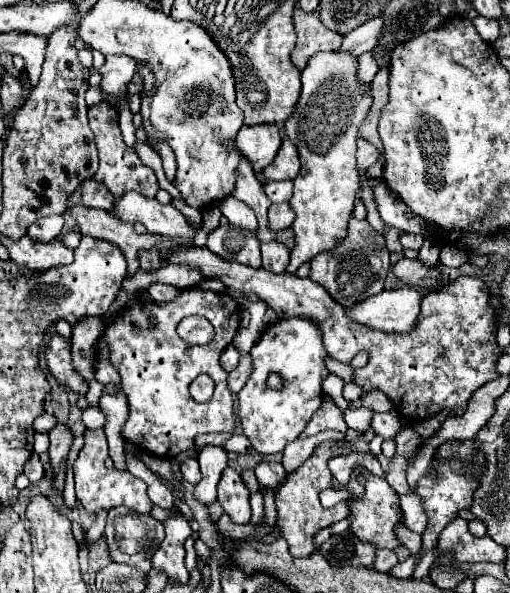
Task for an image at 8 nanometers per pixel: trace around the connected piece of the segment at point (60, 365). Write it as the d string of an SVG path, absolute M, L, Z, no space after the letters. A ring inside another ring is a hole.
M58 333L52 335L46 341L44 355L46 355L46 365L50 375L58 381L60 387L70 389L76 395L86 395L88 393L88 383L86 379L76 371L72 365L72 343L60 337Z

